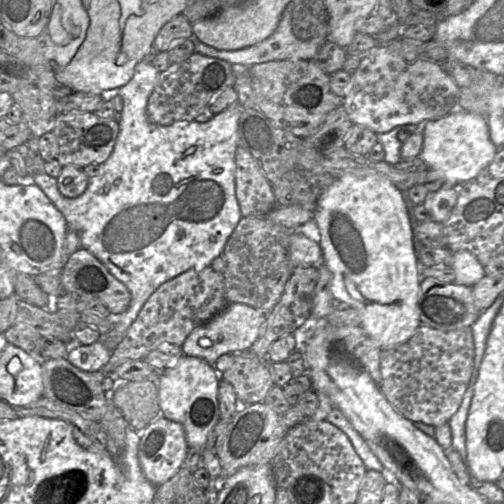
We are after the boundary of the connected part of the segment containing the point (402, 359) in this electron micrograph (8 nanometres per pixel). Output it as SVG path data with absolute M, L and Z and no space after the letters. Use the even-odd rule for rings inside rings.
M421 324L406 342L381 349L379 389L406 419L432 426L445 424L461 404L472 376L474 355L471 327L442 331Z

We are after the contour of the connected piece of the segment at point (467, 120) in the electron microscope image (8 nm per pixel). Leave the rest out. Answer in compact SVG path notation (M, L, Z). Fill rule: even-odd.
M454 110L423 125L423 147L420 157L429 169L441 173L445 184L461 186L475 180L478 173L494 159L498 148L489 138L487 121L483 116Z

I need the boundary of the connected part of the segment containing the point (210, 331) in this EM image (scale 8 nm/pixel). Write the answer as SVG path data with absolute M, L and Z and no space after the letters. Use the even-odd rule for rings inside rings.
M231 303L205 324L196 327L186 338L181 350L184 355L201 358L214 365L223 354L250 350L259 338L268 314L249 305Z

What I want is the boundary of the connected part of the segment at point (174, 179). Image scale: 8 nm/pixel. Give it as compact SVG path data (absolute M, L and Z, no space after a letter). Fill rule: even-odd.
M140 61L135 67L132 79L126 85L119 88L118 94L123 99L124 105L123 110L119 113L119 133L113 151L106 162L101 165L101 173L97 177L90 179L86 191L81 196L77 198L66 198L59 192L56 178L47 175L45 172L38 172L33 175L34 184L41 188L44 194L65 217L68 224L68 230L70 229L78 233L81 247L85 248L99 259L107 267L109 272L128 288L131 294L131 301L128 309L121 314L112 315L112 331L121 337L125 335L131 324L135 321L141 308L151 294L163 283L190 269L202 270L205 267L210 267L212 261L222 254L227 240L242 218L235 192L235 156L236 149L239 146L238 121L243 108L237 101L230 105L226 110L214 115L205 123L200 123L196 120L182 121L170 126L161 126L151 123L148 119L146 108L149 96L158 81L159 74L160 73L152 64Z

